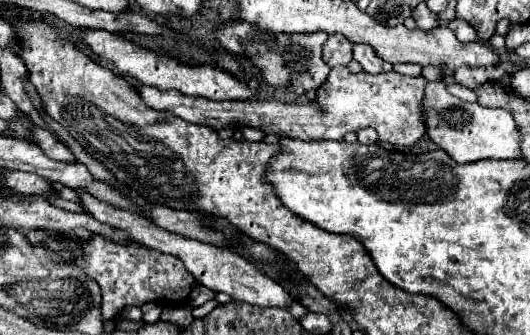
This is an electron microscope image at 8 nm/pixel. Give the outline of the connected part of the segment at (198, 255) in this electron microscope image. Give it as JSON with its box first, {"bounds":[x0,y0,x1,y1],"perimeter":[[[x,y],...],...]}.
{"bounds":[79,192,291,308],"perimeter":[[[79,192],[79,196],[81,196],[87,212],[95,220],[127,232],[133,240],[137,240],[137,242],[153,248],[153,250],[159,250],[163,254],[173,254],[173,256],[181,258],[185,262],[185,268],[189,270],[189,274],[199,284],[203,284],[205,288],[215,290],[215,292],[225,292],[233,300],[243,300],[243,302],[249,302],[253,306],[265,306],[265,308],[279,306],[279,308],[287,308],[291,304],[291,296],[285,292],[285,288],[281,284],[273,282],[263,272],[259,272],[247,258],[241,258],[239,254],[231,252],[231,250],[225,250],[225,248],[217,248],[217,246],[211,246],[211,244],[205,244],[205,242],[199,242],[199,240],[185,238],[181,234],[167,232],[167,230],[155,226],[147,218],[137,218],[137,214],[125,214],[125,210],[113,210],[113,206],[109,206],[107,202],[97,202],[89,194],[81,194]]]}

